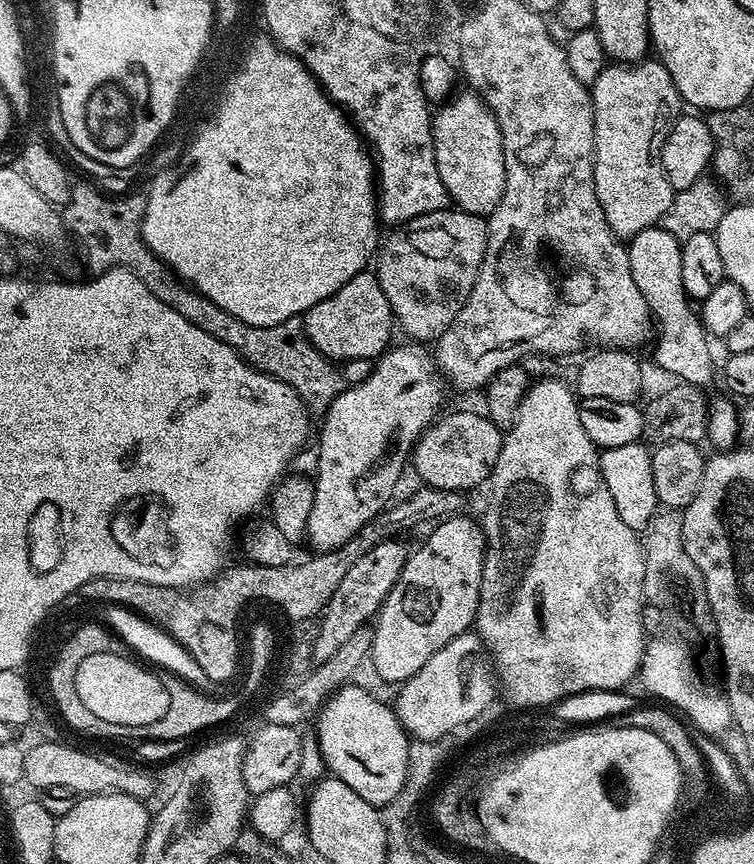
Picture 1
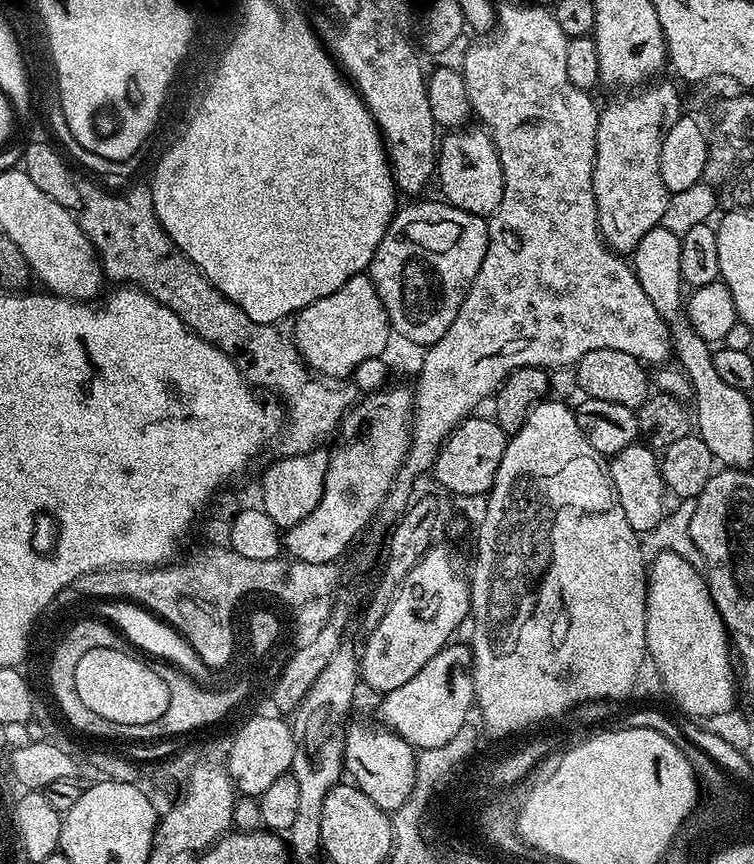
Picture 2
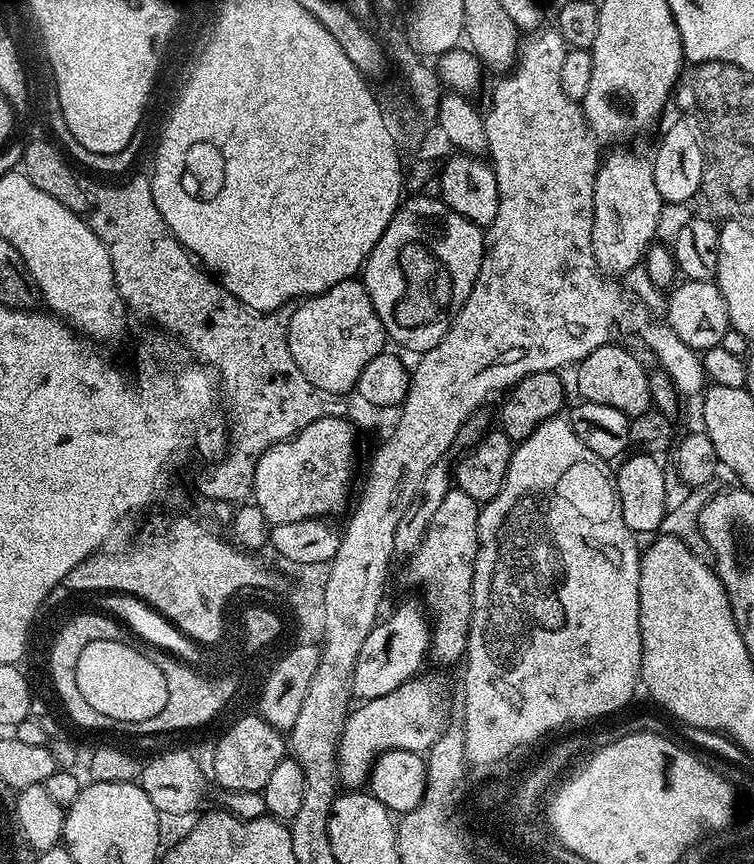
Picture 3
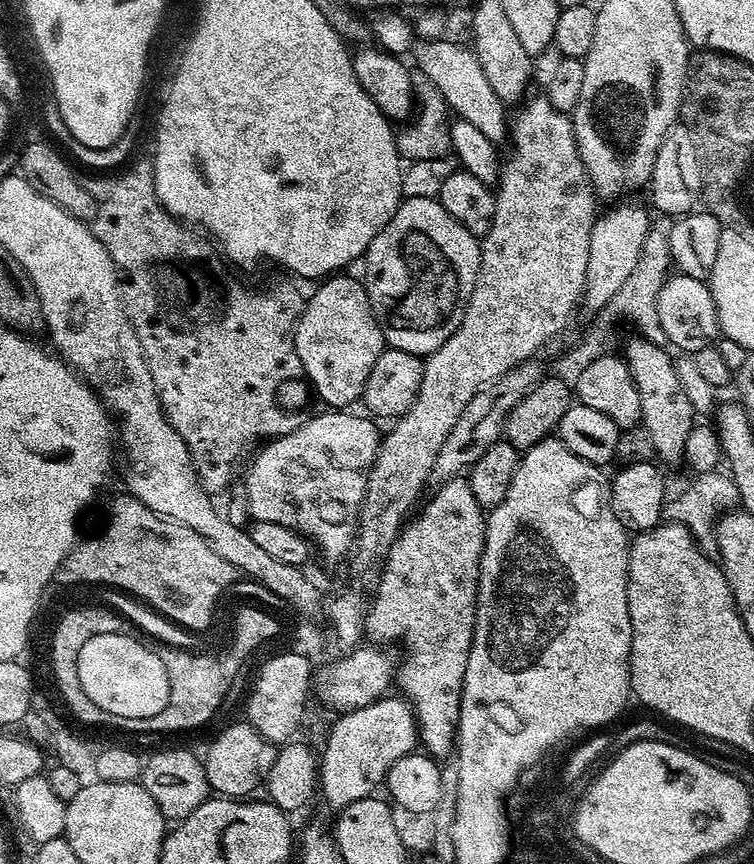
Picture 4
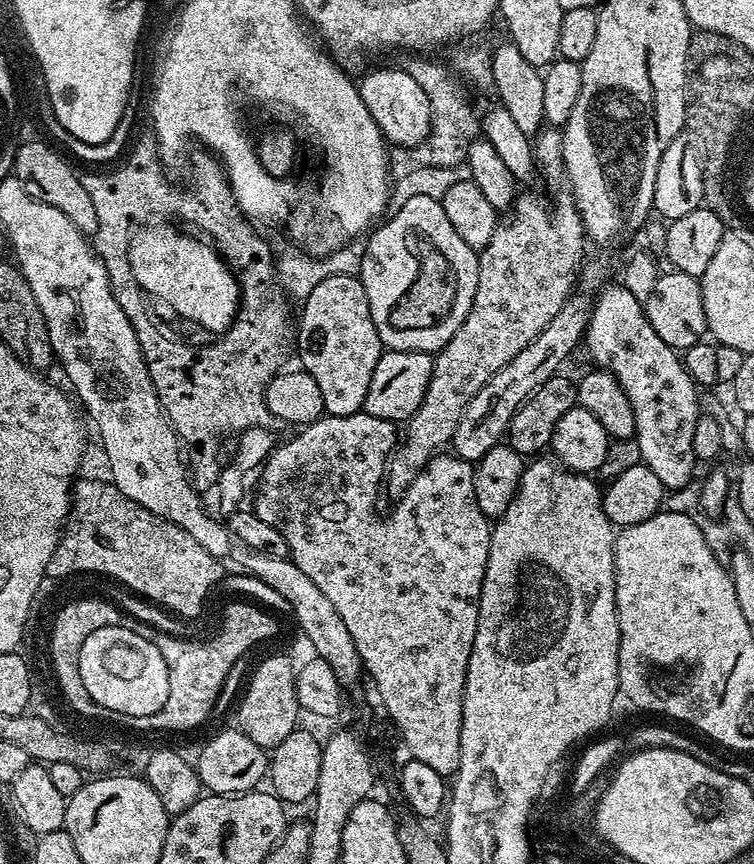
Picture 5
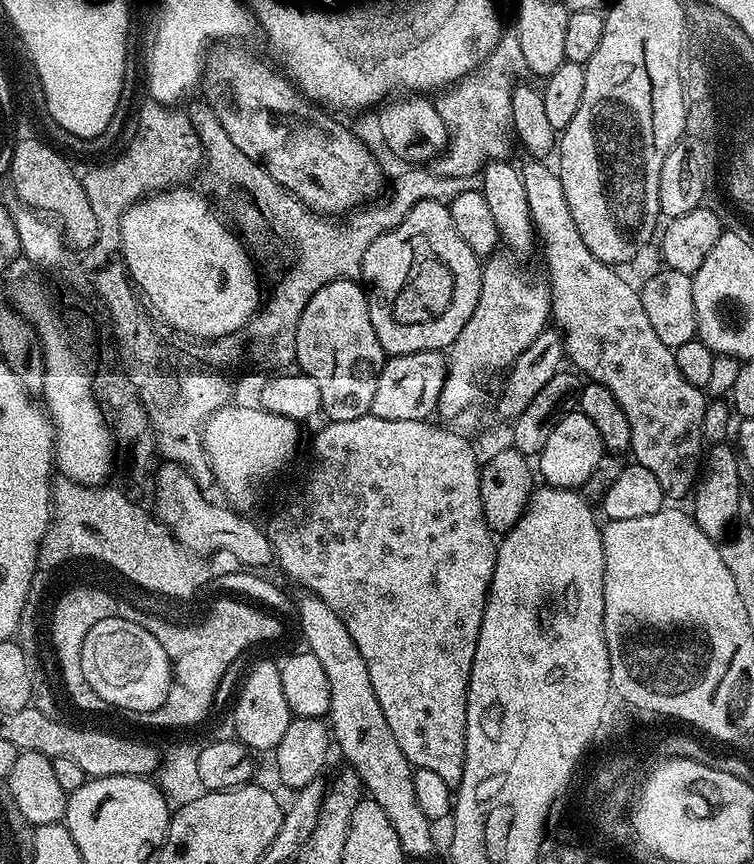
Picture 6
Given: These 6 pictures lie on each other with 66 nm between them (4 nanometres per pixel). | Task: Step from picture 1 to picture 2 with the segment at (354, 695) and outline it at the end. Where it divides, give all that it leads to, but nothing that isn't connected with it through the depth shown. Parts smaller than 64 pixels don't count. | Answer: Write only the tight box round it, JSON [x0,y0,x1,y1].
[344,722,418,814]

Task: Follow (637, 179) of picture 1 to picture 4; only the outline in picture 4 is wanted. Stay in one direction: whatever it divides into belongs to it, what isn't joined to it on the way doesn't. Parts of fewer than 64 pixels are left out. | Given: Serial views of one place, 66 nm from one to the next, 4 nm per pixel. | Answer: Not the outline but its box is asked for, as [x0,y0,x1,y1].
[582,202,650,314]

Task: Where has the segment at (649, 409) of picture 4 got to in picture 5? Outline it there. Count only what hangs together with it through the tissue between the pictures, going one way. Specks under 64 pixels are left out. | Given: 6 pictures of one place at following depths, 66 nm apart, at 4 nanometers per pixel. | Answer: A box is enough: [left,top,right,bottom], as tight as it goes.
[583,283,702,490]

